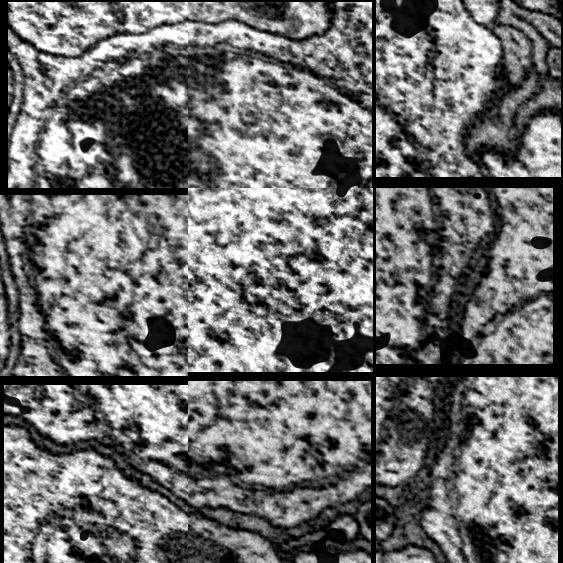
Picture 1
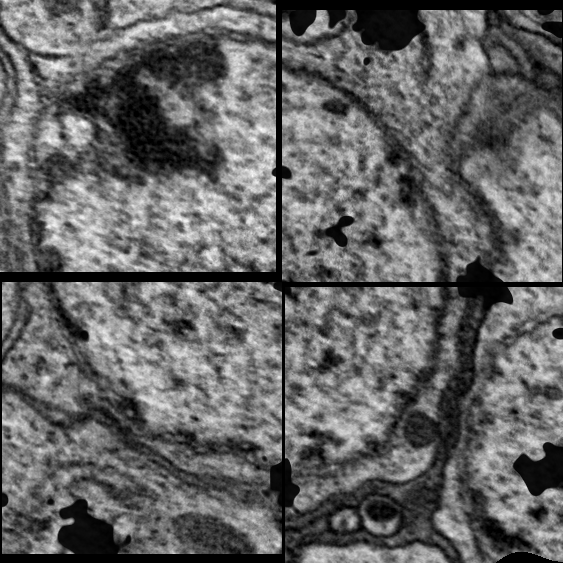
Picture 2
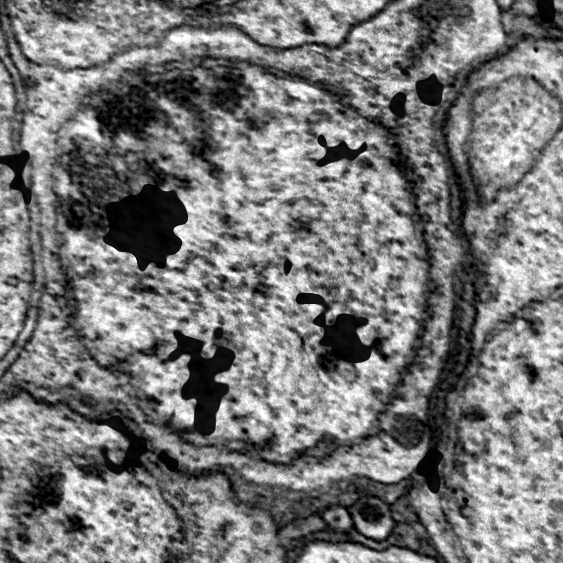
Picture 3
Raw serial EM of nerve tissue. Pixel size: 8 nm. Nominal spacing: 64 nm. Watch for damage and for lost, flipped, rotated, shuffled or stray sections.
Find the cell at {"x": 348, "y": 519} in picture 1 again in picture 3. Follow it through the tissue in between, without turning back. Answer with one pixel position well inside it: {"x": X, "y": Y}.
{"x": 337, "y": 517}

